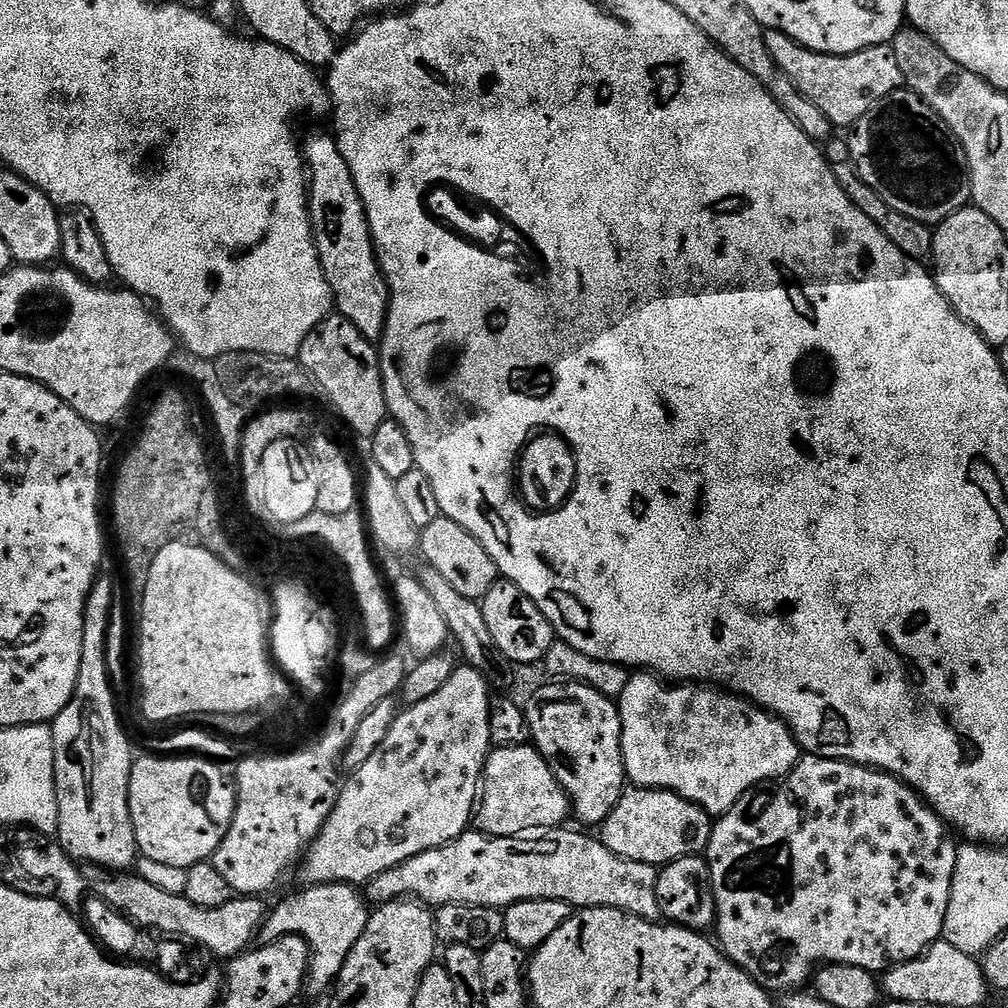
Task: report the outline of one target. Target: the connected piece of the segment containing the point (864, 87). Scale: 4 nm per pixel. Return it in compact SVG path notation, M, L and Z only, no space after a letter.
M768 30L764 37L770 58L778 62L790 82L794 82L800 93L814 102L814 106L818 106L818 110L822 110L822 114L826 114L826 118L830 118L837 129L851 129L862 118L862 114L870 110L870 106L882 102L882 98L891 92L901 91L904 84L902 70L898 70L898 58L894 58L894 50L889 45L879 44L849 56L831 56L825 52L811 52L781 32Z

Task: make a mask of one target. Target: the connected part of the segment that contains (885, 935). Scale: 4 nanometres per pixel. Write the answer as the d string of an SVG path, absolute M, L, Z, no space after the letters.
M811 754L805 755L800 763L783 777L775 786L764 786L759 790L753 790L746 793L740 801L729 812L725 812L713 823L712 837L706 849L706 859L708 869L712 875L712 889L714 890L714 898L716 899L716 922L714 925L715 931L720 931L720 940L718 939L719 947L722 949L728 959L744 971L748 976L762 988L768 989L769 993L777 994L776 992L784 992L783 994L791 994L805 987L804 983L813 979L814 973L825 964L849 964L850 966L858 966L862 970L873 974L883 974L895 964L902 962L910 962L914 958L924 955L930 945L936 943L937 940L943 937L943 923L946 922L946 910L950 905L950 886L954 882L954 868L956 862L956 850L958 847L957 841L952 841L953 833L950 831L949 825L944 823L944 819L933 810L932 805L925 802L920 793L908 787L903 780L899 780L897 776L890 776L886 772L881 772L874 768L869 768L862 764L851 764L849 760L831 760L825 756L814 756Z

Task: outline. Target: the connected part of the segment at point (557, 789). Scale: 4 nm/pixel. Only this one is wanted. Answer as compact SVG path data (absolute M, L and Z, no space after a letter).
M535 746L493 747L484 767L482 795L474 816L474 824L479 831L490 837L522 836L537 830L559 828L567 821L564 820L567 816L570 816L568 791L560 785L544 755Z

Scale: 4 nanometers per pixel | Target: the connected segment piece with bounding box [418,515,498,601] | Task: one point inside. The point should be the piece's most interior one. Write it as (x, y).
(452, 550)

